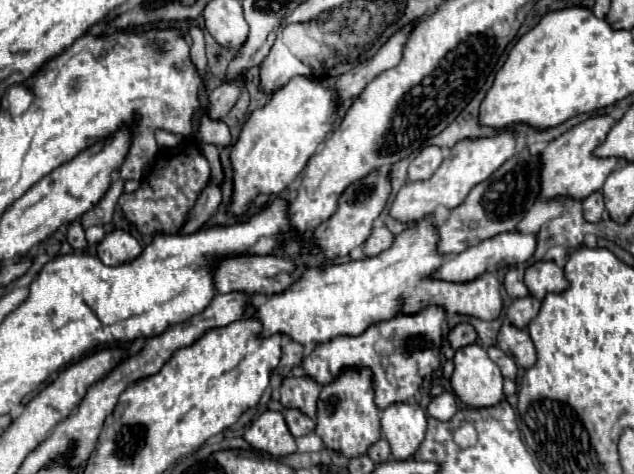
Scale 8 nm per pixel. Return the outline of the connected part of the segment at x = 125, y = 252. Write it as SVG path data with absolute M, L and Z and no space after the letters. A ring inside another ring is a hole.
M112 229L98 245L98 257L104 265L122 265L142 253L140 243L124 229Z

